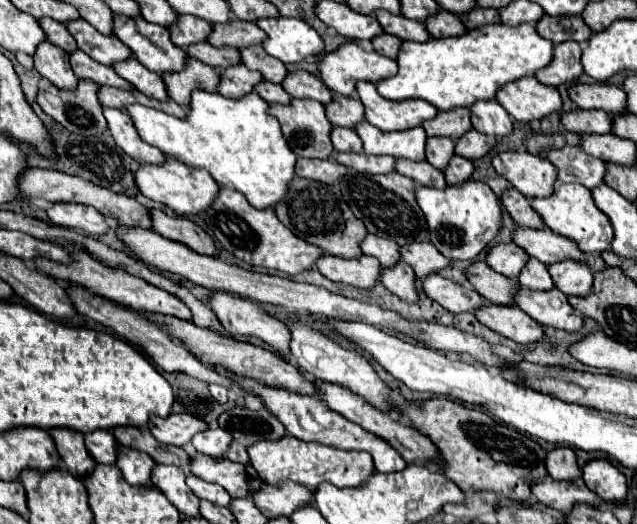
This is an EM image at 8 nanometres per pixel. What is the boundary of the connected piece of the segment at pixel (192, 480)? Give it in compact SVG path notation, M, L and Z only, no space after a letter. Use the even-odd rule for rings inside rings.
M192 473L186 477L186 485L190 487L190 491L198 499L206 499L206 501L212 501L216 505L228 505L230 503L230 495L228 495L228 491L224 487L208 483L208 481L192 475Z

